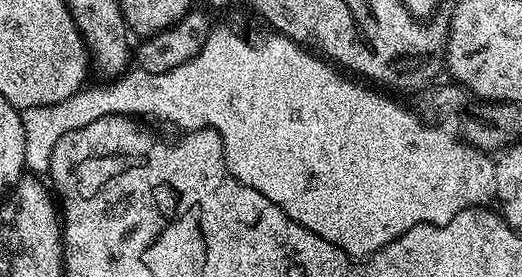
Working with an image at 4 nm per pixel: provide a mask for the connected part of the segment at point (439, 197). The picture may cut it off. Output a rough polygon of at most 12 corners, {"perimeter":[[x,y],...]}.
{"perimeter":[[272,34],[23,109],[47,173],[103,116],[212,128],[350,258],[496,195],[447,127]]}

